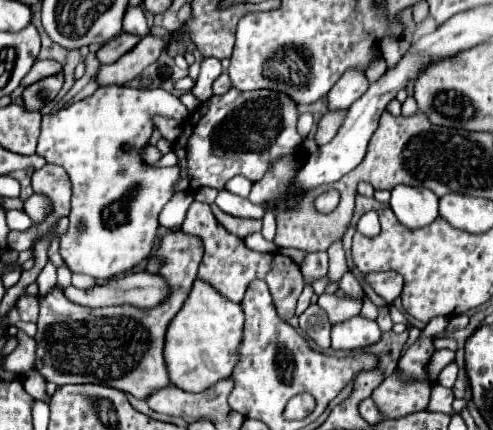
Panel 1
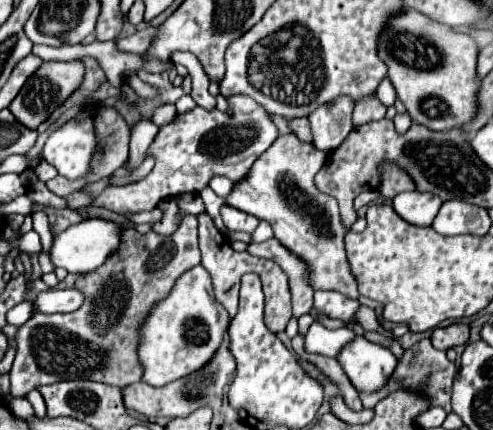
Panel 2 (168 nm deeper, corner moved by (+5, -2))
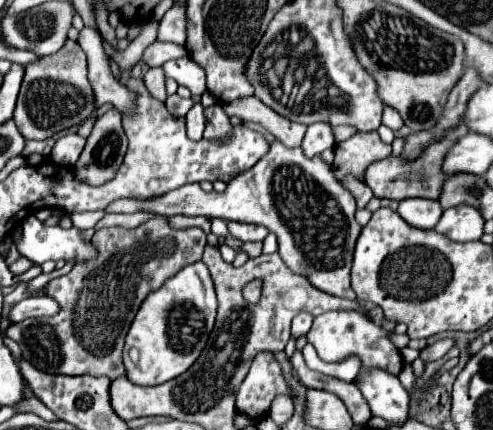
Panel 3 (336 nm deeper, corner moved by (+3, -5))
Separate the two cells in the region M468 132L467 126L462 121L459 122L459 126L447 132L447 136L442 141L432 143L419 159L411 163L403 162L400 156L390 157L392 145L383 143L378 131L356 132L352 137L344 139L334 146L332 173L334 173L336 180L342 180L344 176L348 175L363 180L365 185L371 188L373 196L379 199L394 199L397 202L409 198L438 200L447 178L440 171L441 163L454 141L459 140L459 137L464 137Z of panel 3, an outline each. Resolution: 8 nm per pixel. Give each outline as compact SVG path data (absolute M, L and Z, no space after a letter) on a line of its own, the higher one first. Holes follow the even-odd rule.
M459 122L459 126L447 132L442 141L432 143L425 152L421 154L419 159L411 163L403 162L400 156L387 157L385 159L375 161L367 167L366 173L362 180L365 185L368 185L373 192L373 196L379 199L394 199L397 202L402 199L409 198L424 198L431 200L440 199L440 192L443 188L444 181L447 178L440 171L441 163L448 153L449 148L454 144L454 141L459 140L459 137L464 137L469 132L467 126Z
M378 131L356 132L352 137L336 143L334 150L332 173L336 180L348 175L362 180L371 163L391 156L392 145L383 143Z

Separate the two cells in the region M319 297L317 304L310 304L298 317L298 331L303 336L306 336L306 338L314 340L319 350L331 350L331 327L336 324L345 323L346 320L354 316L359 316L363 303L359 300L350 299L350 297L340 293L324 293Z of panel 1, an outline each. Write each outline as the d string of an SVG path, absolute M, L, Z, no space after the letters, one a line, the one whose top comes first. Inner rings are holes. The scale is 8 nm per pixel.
M324 293L318 298L318 306L327 314L330 325L345 323L354 316L359 316L363 303L340 293Z
M310 304L298 317L299 329L303 336L316 342L319 350L331 350L331 325L327 314L317 304Z

